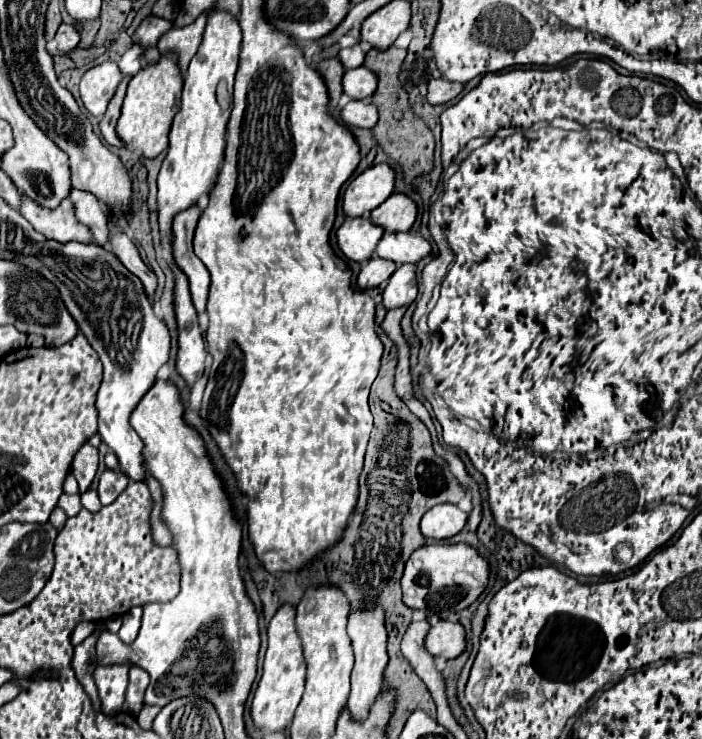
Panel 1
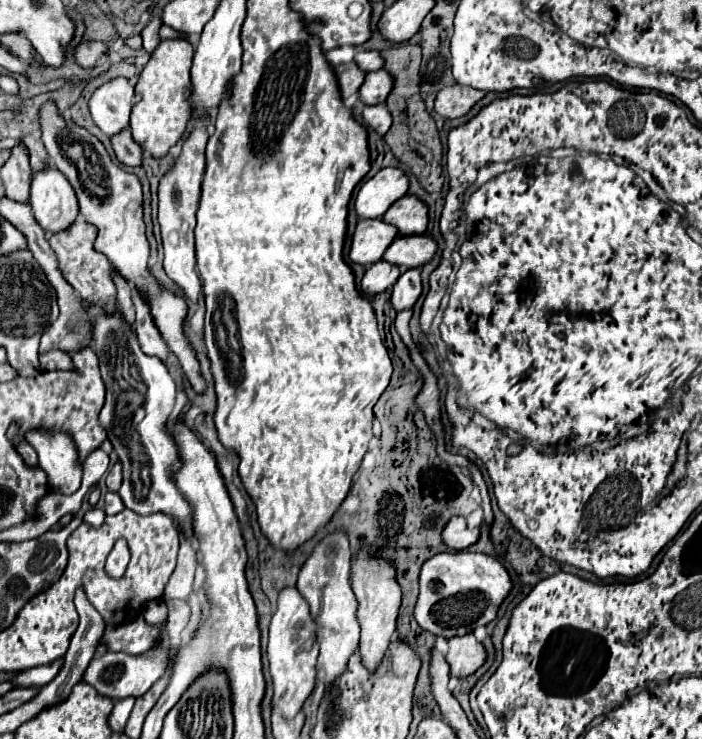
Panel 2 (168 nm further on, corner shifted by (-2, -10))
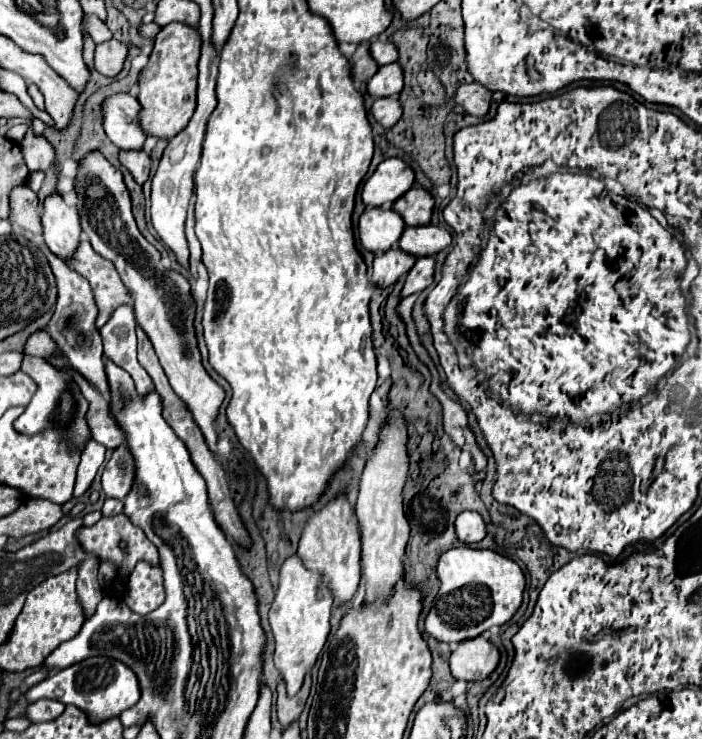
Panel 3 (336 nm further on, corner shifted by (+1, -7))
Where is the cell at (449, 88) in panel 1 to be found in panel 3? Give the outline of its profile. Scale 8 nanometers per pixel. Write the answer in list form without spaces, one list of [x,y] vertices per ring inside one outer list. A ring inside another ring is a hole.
[[[479,82],[461,84],[455,94],[455,102],[459,106],[463,106],[463,110],[467,114],[483,118],[491,108],[491,90],[483,88],[483,84],[479,84]]]

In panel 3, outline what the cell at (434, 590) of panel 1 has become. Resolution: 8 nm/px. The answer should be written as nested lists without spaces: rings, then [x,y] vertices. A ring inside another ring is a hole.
[[[469,546],[453,548],[441,554],[437,574],[441,586],[425,620],[425,630],[439,642],[459,644],[461,640],[481,636],[491,626],[503,626],[523,602],[525,576],[521,566],[493,550],[475,550]]]

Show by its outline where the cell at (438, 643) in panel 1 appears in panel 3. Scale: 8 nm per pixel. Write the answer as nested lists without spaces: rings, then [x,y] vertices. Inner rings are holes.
[[[483,636],[465,640],[455,646],[451,654],[451,672],[457,680],[479,682],[485,680],[499,664],[499,648]]]

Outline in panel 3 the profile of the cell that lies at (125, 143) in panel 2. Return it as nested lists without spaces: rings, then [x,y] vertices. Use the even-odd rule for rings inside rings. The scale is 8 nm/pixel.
[[[121,152],[119,162],[131,172],[133,180],[139,186],[145,184],[145,180],[149,178],[149,168],[151,168],[151,158],[147,152]]]

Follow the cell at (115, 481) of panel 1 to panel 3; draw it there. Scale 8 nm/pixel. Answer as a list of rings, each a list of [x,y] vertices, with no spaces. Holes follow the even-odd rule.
[[[107,498],[105,500],[105,506],[103,506],[103,516],[117,516],[123,512],[123,502],[121,500],[113,500],[113,498]]]

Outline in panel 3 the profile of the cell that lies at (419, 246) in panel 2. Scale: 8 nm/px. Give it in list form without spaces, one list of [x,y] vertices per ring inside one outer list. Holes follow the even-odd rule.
[[[415,226],[415,228],[405,228],[399,246],[405,252],[411,252],[413,256],[433,256],[445,250],[451,244],[453,236],[449,230],[439,228],[439,226]]]

